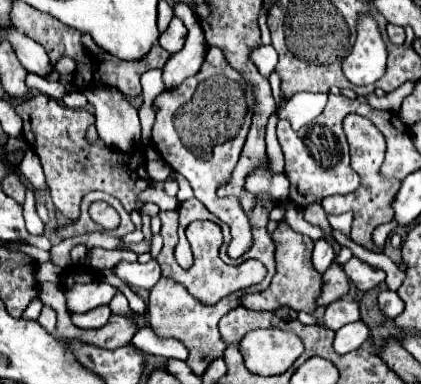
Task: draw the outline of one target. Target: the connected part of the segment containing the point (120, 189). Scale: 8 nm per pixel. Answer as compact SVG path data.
M36 95L24 103L18 103L16 113L24 121L22 133L26 141L42 161L52 203L62 215L76 219L80 215L80 201L88 191L104 191L114 195L120 199L128 213L132 209L140 209L136 197L150 185L150 177L146 173L146 157L142 151L118 151L116 155L116 149L106 147L102 141L88 145L84 133L86 127L94 123L94 115L86 109L68 109L48 95Z

